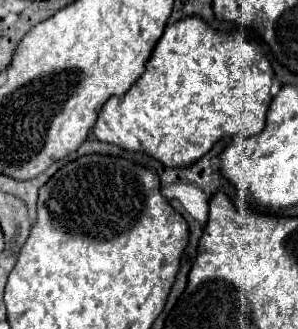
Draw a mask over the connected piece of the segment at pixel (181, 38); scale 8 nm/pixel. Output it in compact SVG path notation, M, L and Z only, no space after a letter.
M197 16L183 18L165 26L145 66L145 74L139 76L139 82L125 96L115 96L103 106L91 132L101 142L121 146L129 152L143 152L169 168L185 168L207 154L223 136L255 136L263 130L271 104L271 80L273 70L259 42L247 40L237 32L217 32Z

